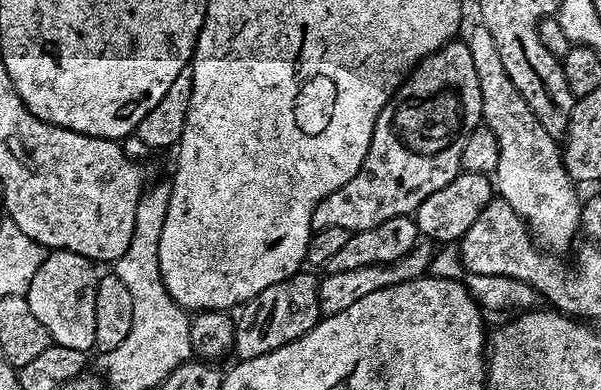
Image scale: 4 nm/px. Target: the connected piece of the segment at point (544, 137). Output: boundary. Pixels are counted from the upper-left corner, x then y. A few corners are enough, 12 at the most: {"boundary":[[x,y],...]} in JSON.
{"boundary":[[488,29],[466,43],[498,138],[499,199],[561,254],[582,196]]}

